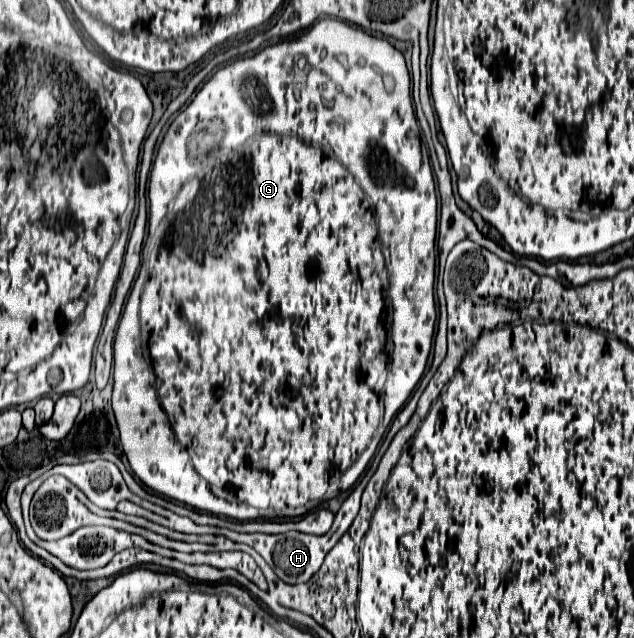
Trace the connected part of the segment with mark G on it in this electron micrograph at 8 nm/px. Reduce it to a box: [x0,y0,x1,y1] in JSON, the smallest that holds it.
[111,18,447,537]

